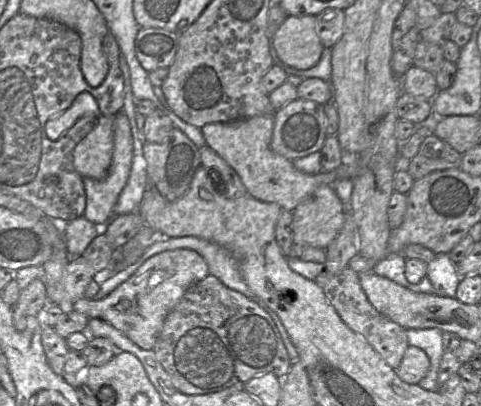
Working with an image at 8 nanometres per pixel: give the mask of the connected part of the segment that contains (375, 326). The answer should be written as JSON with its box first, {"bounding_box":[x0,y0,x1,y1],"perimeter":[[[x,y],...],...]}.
{"bounding_box":[317,266,409,370],"perimeter":[[[349,266],[336,274],[325,271],[317,281],[331,305],[335,308],[342,321],[354,332],[362,335],[382,359],[396,370],[409,347],[406,330],[397,323],[379,313],[368,300],[360,283],[360,276]]]}

